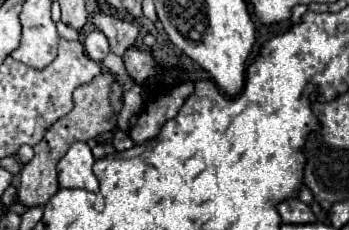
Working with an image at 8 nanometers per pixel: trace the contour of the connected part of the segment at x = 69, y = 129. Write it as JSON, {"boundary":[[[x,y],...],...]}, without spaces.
{"boundary":[[[102,73],[98,75],[94,81],[80,85],[74,91],[74,109],[58,119],[44,135],[44,139],[34,145],[34,159],[28,161],[22,167],[20,173],[20,187],[18,187],[18,195],[16,201],[22,203],[24,207],[36,207],[36,205],[46,205],[48,199],[58,191],[58,175],[56,175],[56,163],[66,155],[68,147],[74,141],[88,141],[96,135],[102,135],[106,131],[114,131],[116,129],[116,117],[118,111],[122,107],[122,85],[118,85],[118,81],[114,79],[114,75],[110,73]]]}

